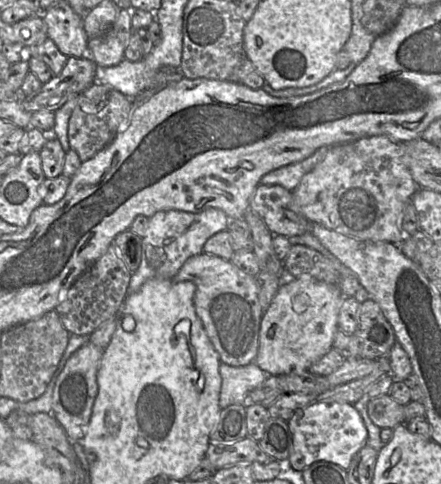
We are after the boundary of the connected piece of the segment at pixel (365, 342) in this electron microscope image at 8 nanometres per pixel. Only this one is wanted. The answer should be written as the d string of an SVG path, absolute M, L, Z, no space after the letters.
M373 300L361 302L358 325L354 332L360 342L360 356L378 359L387 356L396 342L394 330L380 306Z

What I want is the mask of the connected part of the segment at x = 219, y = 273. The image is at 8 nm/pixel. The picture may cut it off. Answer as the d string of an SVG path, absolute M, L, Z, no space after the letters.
M200 253L188 258L172 280L191 281L195 284L195 311L221 362L233 367L254 362L259 347L261 319L265 311L259 302L256 277L241 271L230 260Z

